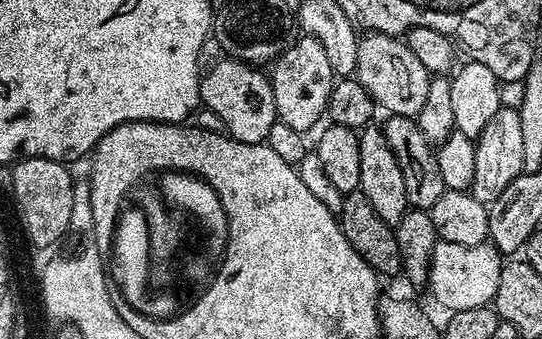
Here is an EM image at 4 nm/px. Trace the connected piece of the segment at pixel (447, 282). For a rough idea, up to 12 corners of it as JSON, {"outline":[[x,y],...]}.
{"outline":[[440,240],[428,291],[446,312],[490,306],[503,254]]}

